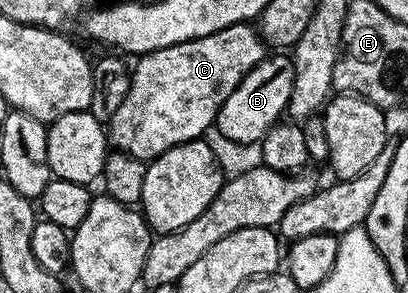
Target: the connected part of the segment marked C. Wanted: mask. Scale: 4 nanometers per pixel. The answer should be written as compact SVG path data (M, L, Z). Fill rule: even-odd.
M252 23L232 24L210 36L188 40L163 50L144 53L138 64L132 65L131 90L123 98L115 118L107 125L107 140L116 151L126 152L135 158L152 162L167 150L188 140L199 140L208 128L214 127L217 111L227 102L227 98L239 86L239 82L267 55L267 45L260 31Z

